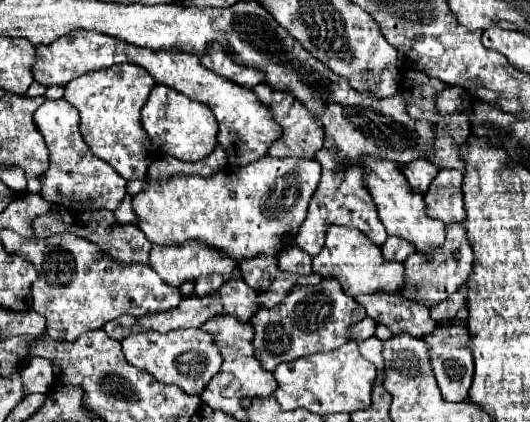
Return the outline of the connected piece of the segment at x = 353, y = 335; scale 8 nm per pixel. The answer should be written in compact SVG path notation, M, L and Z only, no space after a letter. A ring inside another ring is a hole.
M362 319L358 323L354 323L348 331L348 339L350 341L356 341L356 343L362 343L366 339L370 339L374 335L374 327L376 327L376 321L374 319Z

